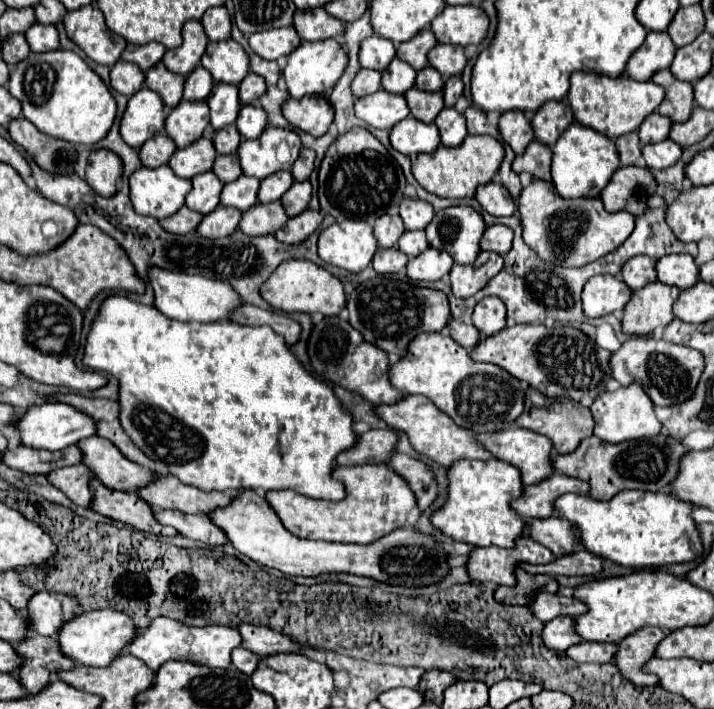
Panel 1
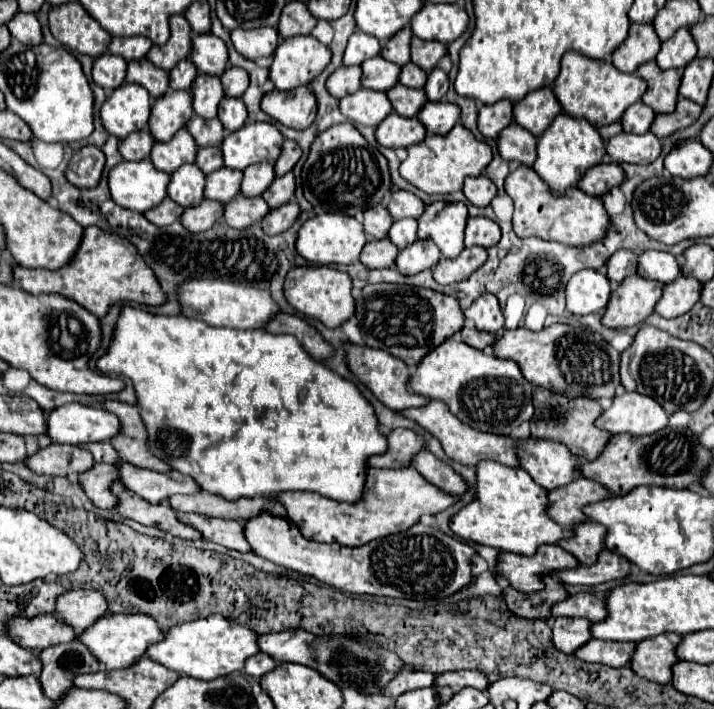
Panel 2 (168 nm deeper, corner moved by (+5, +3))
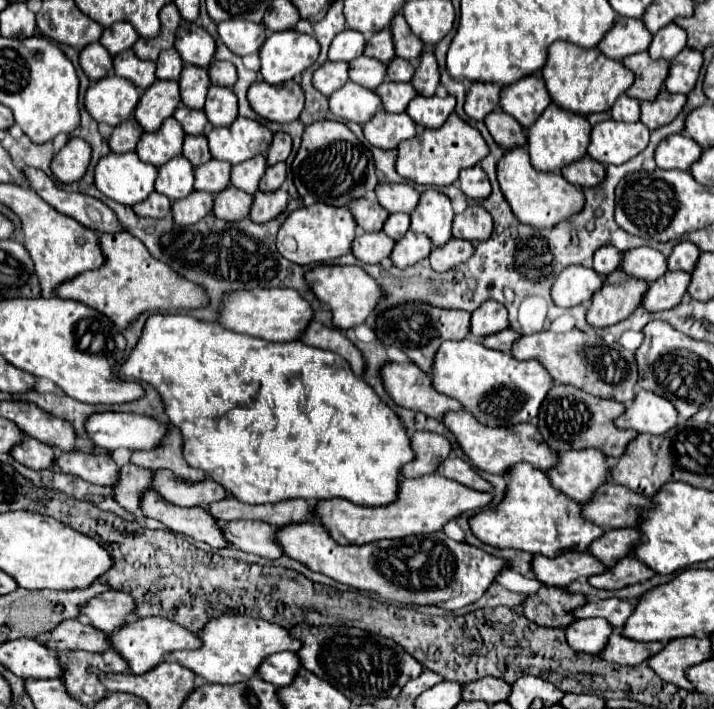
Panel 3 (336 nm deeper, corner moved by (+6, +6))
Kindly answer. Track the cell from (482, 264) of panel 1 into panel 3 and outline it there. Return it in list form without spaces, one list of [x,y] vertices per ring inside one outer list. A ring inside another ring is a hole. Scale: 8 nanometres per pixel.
[[[451,239],[447,245],[437,247],[429,253],[431,267],[435,271],[449,271],[461,263],[465,263],[473,255],[473,245],[465,239]]]

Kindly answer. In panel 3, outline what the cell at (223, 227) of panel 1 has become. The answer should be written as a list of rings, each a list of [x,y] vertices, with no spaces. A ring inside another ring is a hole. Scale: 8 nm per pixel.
[[[191,191],[189,197],[171,203],[173,221],[177,221],[177,225],[193,225],[201,221],[201,217],[211,213],[211,207],[213,207],[213,193]]]

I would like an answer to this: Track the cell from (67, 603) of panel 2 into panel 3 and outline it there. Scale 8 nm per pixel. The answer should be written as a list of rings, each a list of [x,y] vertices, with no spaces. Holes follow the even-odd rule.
[[[109,591],[89,601],[81,613],[93,621],[93,627],[111,635],[129,623],[129,619],[135,615],[135,607],[137,605],[129,593]]]

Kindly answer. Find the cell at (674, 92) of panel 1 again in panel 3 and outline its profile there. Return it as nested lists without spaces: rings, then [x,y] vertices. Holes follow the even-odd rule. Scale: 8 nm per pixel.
[[[647,51],[629,55],[621,63],[635,73],[635,83],[625,91],[625,95],[635,97],[639,101],[653,101],[665,83],[669,63],[665,59],[653,61]]]

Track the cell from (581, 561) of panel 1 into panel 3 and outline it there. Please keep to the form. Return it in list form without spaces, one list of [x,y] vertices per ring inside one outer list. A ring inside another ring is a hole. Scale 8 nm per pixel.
[[[625,557],[613,569],[609,569],[607,573],[589,577],[589,583],[597,589],[621,589],[621,587],[627,587],[627,585],[647,581],[653,575],[655,575],[655,571],[651,571],[637,557]]]

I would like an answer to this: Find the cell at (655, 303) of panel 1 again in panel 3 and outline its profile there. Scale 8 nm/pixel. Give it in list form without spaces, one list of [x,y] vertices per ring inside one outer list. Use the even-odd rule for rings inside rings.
[[[621,269],[605,277],[601,289],[593,293],[591,305],[587,309],[587,323],[591,327],[609,327],[627,319],[641,303],[647,291],[647,283],[633,279]]]

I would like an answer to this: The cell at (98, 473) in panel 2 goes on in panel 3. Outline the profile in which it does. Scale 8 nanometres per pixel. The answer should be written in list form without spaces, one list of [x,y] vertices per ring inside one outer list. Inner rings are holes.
[[[127,463],[121,467],[121,485],[115,485],[115,499],[129,513],[137,513],[141,507],[141,497],[151,489],[153,471]]]

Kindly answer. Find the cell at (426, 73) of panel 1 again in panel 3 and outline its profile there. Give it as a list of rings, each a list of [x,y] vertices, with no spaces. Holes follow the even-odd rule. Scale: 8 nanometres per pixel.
[[[393,57],[393,61],[387,65],[387,77],[389,81],[411,81],[413,77],[413,65],[401,57]]]

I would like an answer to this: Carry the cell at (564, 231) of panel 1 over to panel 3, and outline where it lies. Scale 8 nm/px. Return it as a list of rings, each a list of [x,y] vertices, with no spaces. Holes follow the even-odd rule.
[[[511,147],[503,153],[497,163],[497,179],[515,217],[525,225],[547,229],[563,219],[569,219],[573,213],[577,213],[577,209],[581,209],[583,193],[575,185],[565,181],[561,173],[545,173],[533,169],[525,147]]]

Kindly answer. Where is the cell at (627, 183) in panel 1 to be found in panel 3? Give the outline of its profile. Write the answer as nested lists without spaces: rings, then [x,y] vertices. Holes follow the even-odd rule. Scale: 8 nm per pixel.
[[[589,155],[581,157],[579,161],[573,161],[571,165],[565,165],[561,175],[579,187],[595,187],[605,179],[605,167],[597,161],[593,161]]]

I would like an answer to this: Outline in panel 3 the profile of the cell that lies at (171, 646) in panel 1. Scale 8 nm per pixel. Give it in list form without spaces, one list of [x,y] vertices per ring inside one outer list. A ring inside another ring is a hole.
[[[223,615],[219,619],[213,619],[205,625],[199,637],[203,641],[201,649],[173,653],[171,659],[185,665],[195,675],[203,677],[207,683],[223,683],[223,685],[249,681],[251,677],[257,675],[259,665],[273,653],[301,649],[301,641],[291,637],[291,633],[281,625],[245,615]]]

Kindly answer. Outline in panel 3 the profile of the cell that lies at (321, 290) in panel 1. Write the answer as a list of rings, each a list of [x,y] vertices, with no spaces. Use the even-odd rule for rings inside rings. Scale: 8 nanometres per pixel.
[[[317,265],[307,273],[307,279],[319,301],[331,307],[335,327],[339,329],[351,329],[365,323],[383,297],[383,289],[379,287],[379,283],[367,271],[363,271],[363,267],[357,265]]]

